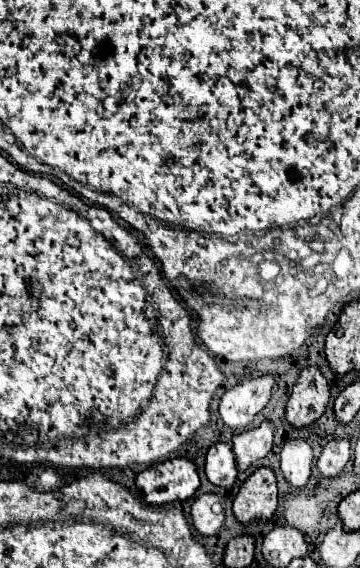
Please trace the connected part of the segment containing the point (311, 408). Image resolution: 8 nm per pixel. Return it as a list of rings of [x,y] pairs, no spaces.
[[[319,366],[303,368],[287,402],[287,420],[295,428],[313,424],[329,402],[329,382]]]

